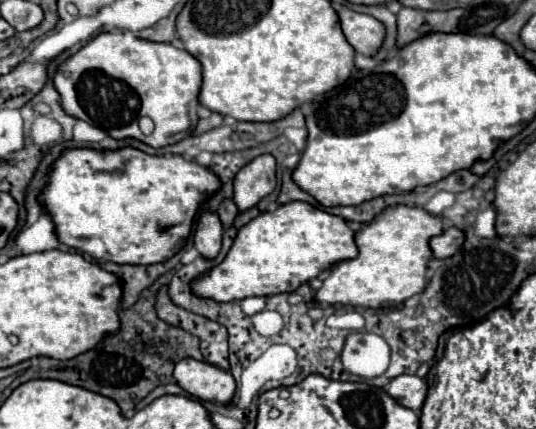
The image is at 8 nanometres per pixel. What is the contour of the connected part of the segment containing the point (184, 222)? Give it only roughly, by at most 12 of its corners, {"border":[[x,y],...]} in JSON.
{"border":[[65,150],[41,202],[59,240],[117,264],[177,254],[209,168]]}

